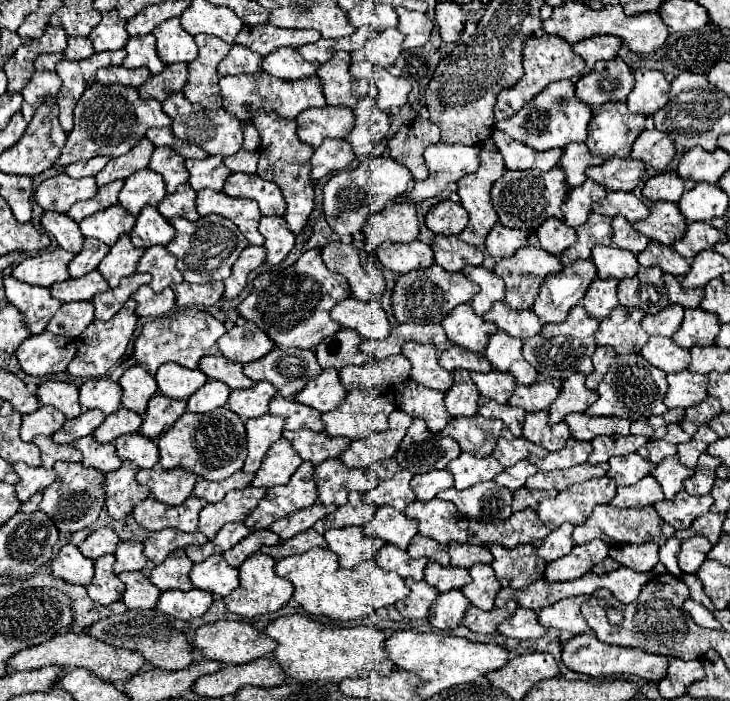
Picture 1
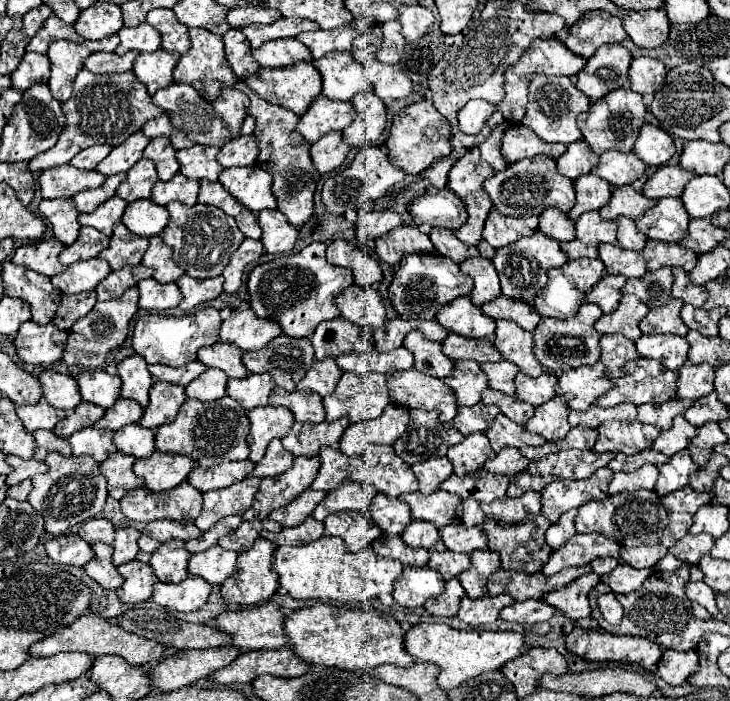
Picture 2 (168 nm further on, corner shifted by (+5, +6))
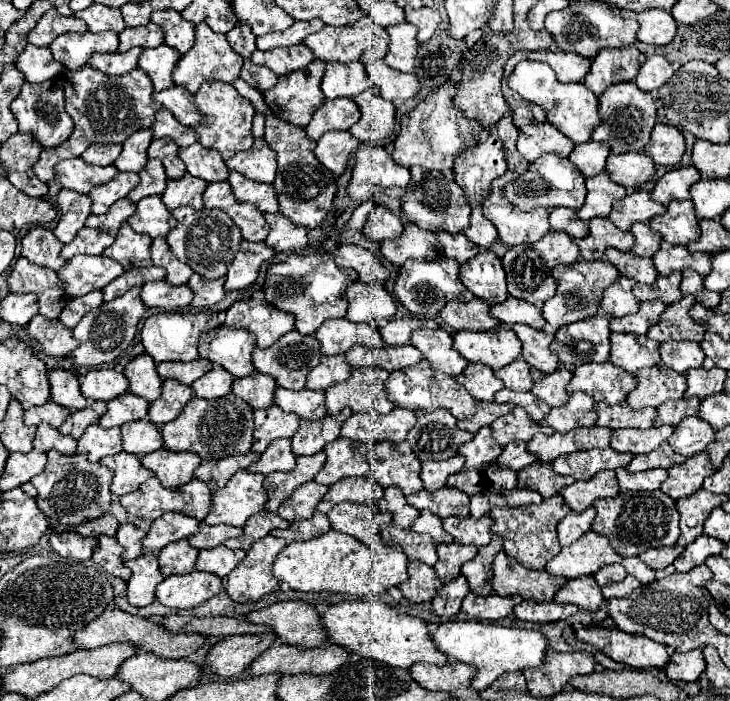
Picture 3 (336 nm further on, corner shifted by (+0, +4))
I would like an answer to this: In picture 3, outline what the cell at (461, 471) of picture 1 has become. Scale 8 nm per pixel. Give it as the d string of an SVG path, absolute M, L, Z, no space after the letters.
M484 426L480 432L474 434L470 442L460 444L458 452L466 458L466 468L482 468L492 464L498 458L498 452L502 452L502 448L494 440L492 428Z

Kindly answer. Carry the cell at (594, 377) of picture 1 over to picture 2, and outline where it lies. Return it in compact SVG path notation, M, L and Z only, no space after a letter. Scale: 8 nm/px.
M621 334L613 336L601 336L601 362L605 364L605 374L609 378L617 378L617 374L623 372L623 366L627 360L635 360L639 354L635 350L635 344L625 340Z

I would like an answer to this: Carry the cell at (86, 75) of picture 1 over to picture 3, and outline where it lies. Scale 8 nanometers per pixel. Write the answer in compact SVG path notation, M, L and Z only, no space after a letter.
M66 32L66 34L60 34L50 44L54 58L62 62L68 70L82 68L94 52L114 52L116 48L118 48L116 32L100 32L100 34Z

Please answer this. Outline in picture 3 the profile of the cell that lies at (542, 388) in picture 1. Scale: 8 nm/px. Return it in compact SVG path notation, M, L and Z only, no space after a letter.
M532 368L532 392L534 396L542 398L550 406L562 406L568 402L566 384L572 380L572 372L568 370L556 370L552 374L544 374L536 368Z

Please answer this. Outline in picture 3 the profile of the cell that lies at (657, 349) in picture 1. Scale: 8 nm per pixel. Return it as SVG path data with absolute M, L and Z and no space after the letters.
M666 342L660 346L660 356L662 362L676 372L700 368L704 362L704 352L696 342Z

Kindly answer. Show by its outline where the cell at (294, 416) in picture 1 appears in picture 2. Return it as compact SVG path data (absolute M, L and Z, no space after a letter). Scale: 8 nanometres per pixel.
M275 386L271 396L269 396L269 404L289 408L295 422L317 424L317 422L325 420L325 410L323 410L323 404L321 404L321 396L315 394L315 392L301 392L301 390L285 392L285 390Z

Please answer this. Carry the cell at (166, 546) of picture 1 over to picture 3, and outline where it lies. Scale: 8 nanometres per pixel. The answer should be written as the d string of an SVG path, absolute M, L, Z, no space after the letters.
M166 512L166 516L160 516L158 520L152 522L142 544L146 550L154 552L154 550L162 550L170 542L188 538L194 532L198 532L198 520L180 512Z

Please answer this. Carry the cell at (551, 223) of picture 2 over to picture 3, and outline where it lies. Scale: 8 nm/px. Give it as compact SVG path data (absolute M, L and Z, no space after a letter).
M554 208L550 212L550 226L554 230L564 230L572 238L584 238L588 232L588 224L582 222L572 208Z

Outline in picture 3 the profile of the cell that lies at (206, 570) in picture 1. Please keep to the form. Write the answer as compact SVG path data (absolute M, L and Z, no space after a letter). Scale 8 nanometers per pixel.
M220 544L216 548L200 550L200 556L196 560L196 570L206 570L224 578L244 560L244 556L246 556L244 550L230 550L224 544Z

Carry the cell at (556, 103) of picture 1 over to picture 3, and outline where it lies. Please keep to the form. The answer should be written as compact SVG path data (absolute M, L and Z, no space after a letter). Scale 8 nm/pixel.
M520 62L514 68L514 74L508 80L510 88L516 90L522 98L540 104L546 110L546 118L550 124L554 124L558 130L564 132L564 136L568 136L574 144L582 144L588 142L594 128L600 124L600 116L598 116L598 98L594 96L594 92L590 92L582 82L576 84L562 84L558 82L558 78L554 76L552 68L544 62Z

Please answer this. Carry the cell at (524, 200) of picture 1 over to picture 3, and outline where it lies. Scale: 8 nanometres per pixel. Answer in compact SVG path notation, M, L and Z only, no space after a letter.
M546 154L546 156L540 156L536 162L532 162L528 172L524 172L518 180L506 186L506 198L524 212L530 212L532 208L538 208L538 206L544 206L544 208L566 206L566 208L580 210L586 198L584 182L586 178L568 158Z

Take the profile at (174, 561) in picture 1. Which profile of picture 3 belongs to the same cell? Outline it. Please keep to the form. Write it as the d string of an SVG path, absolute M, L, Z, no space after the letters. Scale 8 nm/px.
M178 540L160 550L160 570L164 576L172 574L188 574L194 570L198 558L198 550L188 544L188 540Z

